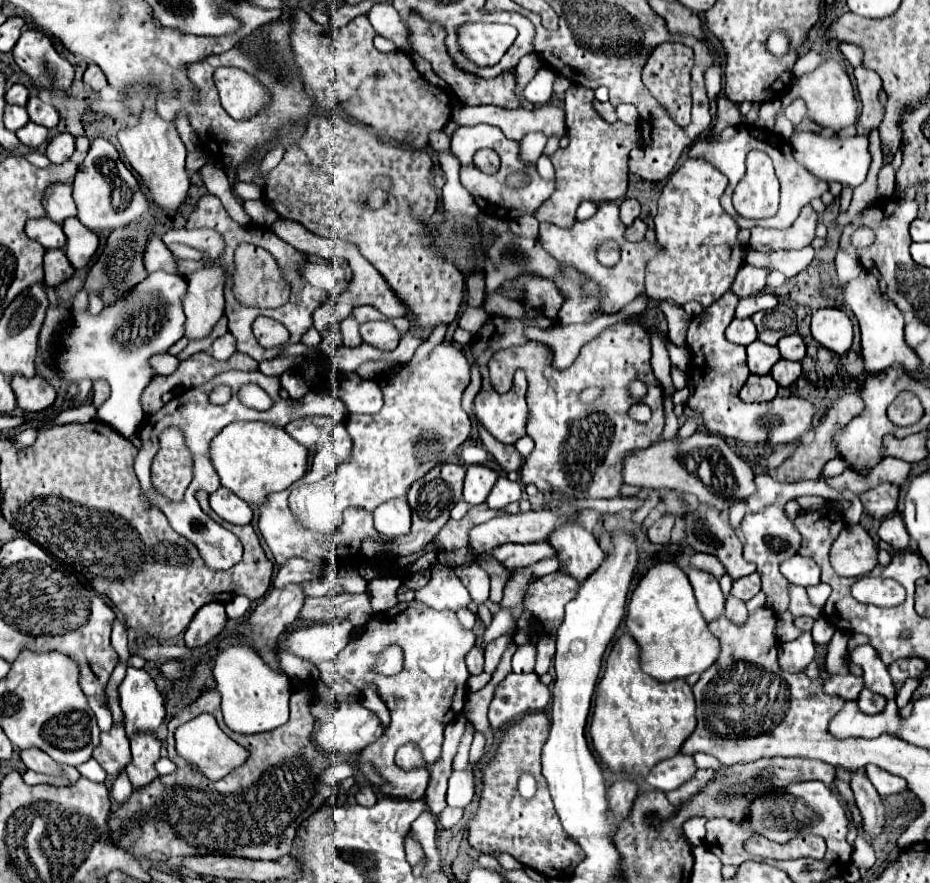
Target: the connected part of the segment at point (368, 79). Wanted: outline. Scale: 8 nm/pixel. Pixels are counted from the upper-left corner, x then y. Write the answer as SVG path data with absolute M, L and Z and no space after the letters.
M357 16L347 26L339 28L335 38L337 106L355 122L375 128L377 134L389 136L395 142L417 150L427 148L429 134L443 130L449 122L451 100L443 88L425 82L425 78L413 70L413 62L405 52L379 52L373 46L375 36L377 32L367 16Z

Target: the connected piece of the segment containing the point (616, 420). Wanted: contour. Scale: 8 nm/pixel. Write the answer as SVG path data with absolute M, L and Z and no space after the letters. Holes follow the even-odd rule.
M613 324L613 326L605 328L599 336L595 336L591 342L587 342L581 348L577 360L567 370L555 370L551 366L551 354L553 354L553 350L549 346L529 340L523 346L511 346L511 348L499 350L489 360L491 382L500 394L510 390L517 369L523 368L527 374L527 380L529 380L527 402L529 402L531 418L527 424L527 434L533 438L535 448L525 458L525 462L521 466L521 480L525 484L535 484L541 492L559 492L565 498L617 498L617 496L621 496L621 486L623 486L623 476L621 476L623 458L633 450L647 448L647 446L659 442L663 426L665 426L663 388L659 386L659 380L653 376L653 370L651 370L649 336L641 326ZM633 380L641 380L647 386L647 394L643 398L645 398L645 404L653 410L653 418L647 424L639 424L627 416L627 410L635 402L629 394L629 384ZM587 386L601 388L601 396L591 404L583 404L579 400L579 394Z

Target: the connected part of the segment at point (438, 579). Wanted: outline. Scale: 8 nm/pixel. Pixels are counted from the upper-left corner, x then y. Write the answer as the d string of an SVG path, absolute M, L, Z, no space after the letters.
M435 564L431 568L431 580L425 588L415 592L415 602L421 602L429 608L467 608L471 598L455 572L447 566Z

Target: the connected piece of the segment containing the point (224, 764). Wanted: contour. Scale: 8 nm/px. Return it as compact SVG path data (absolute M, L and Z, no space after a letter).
M201 714L197 718L193 718L191 722L179 726L175 730L175 746L179 756L183 756L185 760L189 760L199 772L203 772L207 778L211 780L219 780L225 774L229 774L233 768L241 766L247 760L247 750L243 746L239 746L237 742L233 742L215 722L213 716Z

